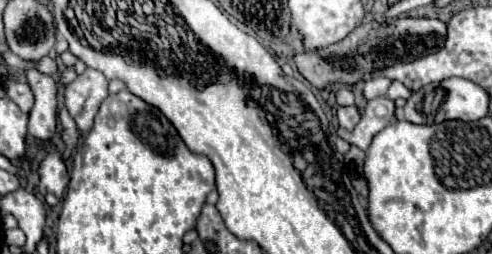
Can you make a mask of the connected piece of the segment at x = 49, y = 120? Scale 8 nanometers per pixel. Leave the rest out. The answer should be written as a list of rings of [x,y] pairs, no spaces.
[[[27,70],[29,86],[35,94],[35,106],[29,112],[29,134],[37,140],[49,142],[57,128],[57,86],[51,76]]]

